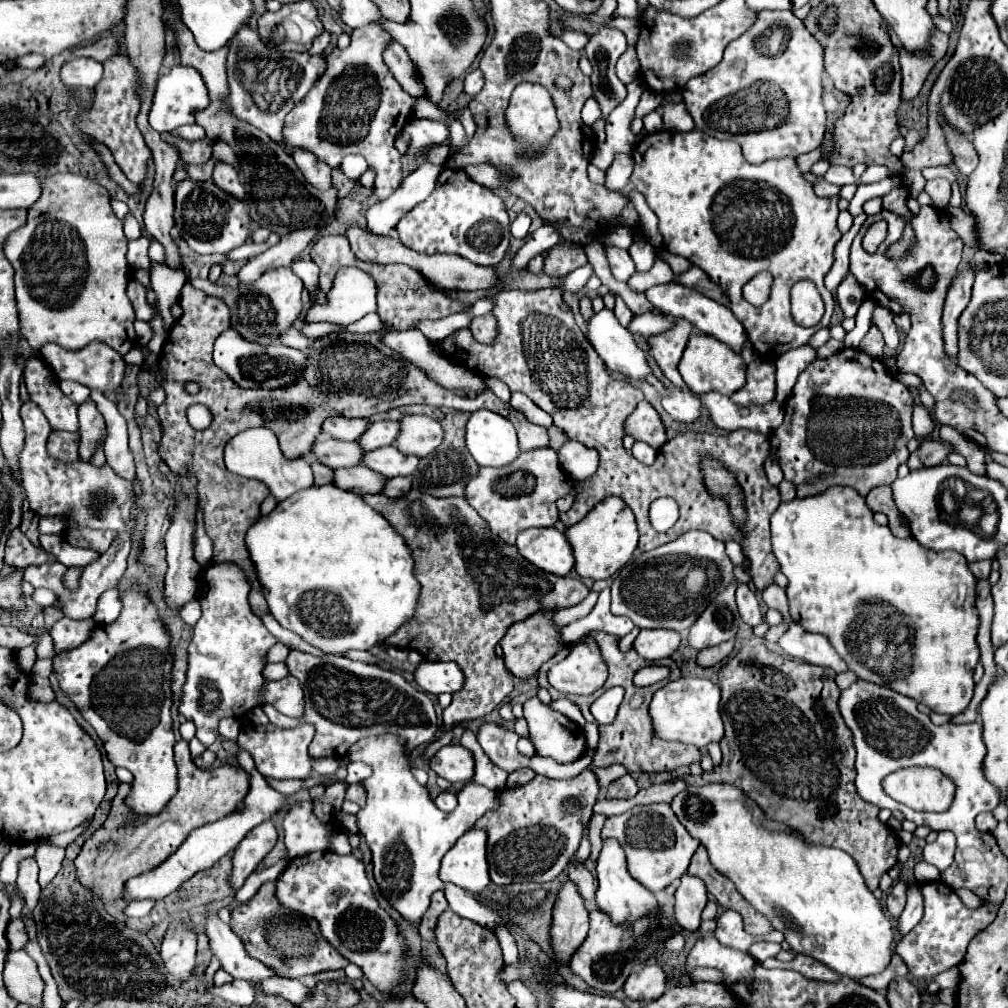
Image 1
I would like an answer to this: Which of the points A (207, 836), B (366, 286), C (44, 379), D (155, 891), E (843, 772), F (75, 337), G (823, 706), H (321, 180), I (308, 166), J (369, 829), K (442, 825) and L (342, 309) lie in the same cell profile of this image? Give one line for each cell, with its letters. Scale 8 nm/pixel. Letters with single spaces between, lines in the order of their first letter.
A D
B L
C
E G
F
H I
J K

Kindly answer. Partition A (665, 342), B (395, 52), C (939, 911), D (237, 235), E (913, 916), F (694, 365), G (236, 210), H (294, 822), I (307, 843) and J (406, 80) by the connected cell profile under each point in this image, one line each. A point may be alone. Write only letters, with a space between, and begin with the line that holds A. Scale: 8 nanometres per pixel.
A
B J
C
D G
E
F
H I

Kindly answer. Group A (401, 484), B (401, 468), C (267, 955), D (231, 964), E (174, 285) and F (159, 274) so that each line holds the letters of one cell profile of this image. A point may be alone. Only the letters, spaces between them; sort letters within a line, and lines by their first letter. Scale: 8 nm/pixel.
A
B
C
D
E F

